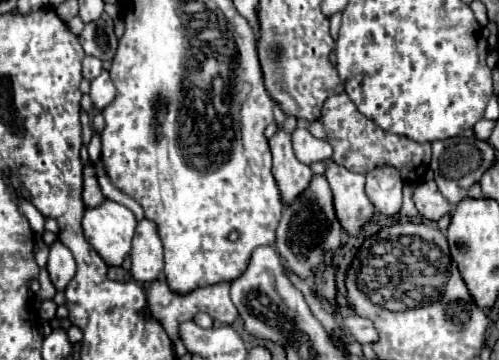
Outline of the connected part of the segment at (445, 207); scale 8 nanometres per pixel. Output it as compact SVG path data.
M433 180L423 182L415 188L413 202L415 202L419 214L433 222L437 222L441 216L451 212L451 204L441 196L441 192Z

